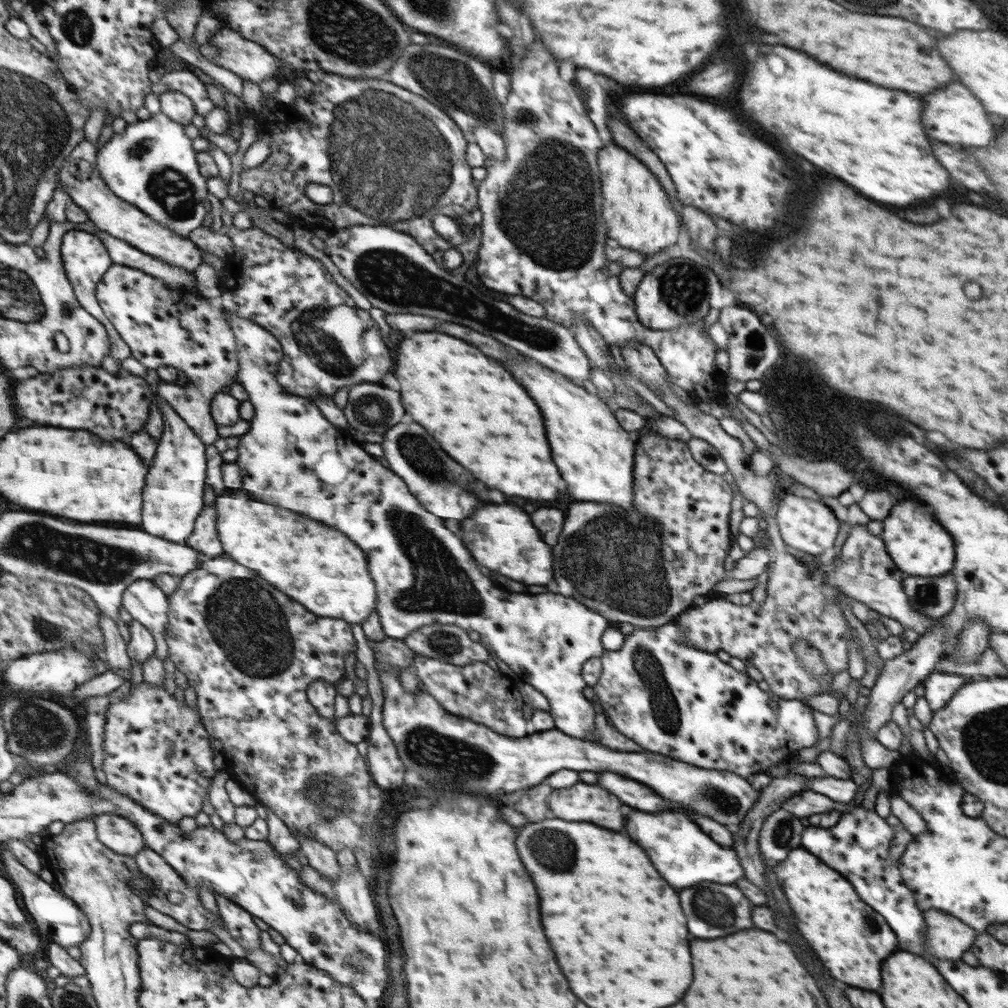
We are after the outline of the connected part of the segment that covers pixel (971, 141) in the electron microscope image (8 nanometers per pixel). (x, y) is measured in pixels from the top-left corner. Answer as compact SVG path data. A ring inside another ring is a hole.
M948 84L944 88L938 88L938 92L928 94L928 132L932 132L932 138L940 142L960 146L988 146L996 136L988 112L964 84Z

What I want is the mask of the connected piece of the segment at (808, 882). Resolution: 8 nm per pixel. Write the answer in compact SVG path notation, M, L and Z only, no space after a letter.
M798 848L798 850L791 851L787 858L788 860L778 864L778 868L775 869L776 876L780 878L780 886L790 900L792 912L796 916L796 924L798 924L800 932L804 934L804 938L810 940L812 950L820 956L820 960L830 970L830 974L834 974L834 978L838 978L840 982L862 988L862 990L882 992L880 966L890 954L896 952L896 946L898 946L896 934L890 930L886 920L876 910L866 906L858 898L859 893L856 892L851 881L840 876L830 865L824 864L824 861L820 862L821 859L815 853Z

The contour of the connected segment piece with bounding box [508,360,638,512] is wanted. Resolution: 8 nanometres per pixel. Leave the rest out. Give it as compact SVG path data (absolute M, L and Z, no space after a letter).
M510 362L508 368L532 388L532 396L540 400L544 416L548 416L548 436L556 448L556 464L564 472L564 482L574 500L616 504L624 510L634 510L634 480L638 446L634 434L616 422L610 408L602 399L574 384L572 379L556 374L536 362Z

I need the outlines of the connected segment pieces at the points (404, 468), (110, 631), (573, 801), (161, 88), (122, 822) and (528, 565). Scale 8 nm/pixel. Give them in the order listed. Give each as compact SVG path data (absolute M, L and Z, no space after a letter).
M416 422L412 424L396 424L390 427L383 435L380 443L384 451L384 459L389 468L396 468L408 484L412 484L412 492L432 508L432 513L446 520L466 520L482 502L492 502L488 496L488 486L474 478L472 474L460 466L456 460L446 456L440 444Z
M102 612L101 627L105 632L106 651L105 656L110 668L122 673L128 680L132 678L132 657L129 653L129 642L126 643L118 619Z
M578 782L570 788L554 790L548 804L554 816L562 820L584 820L616 830L622 830L626 824L626 816L622 814L624 804L600 786Z
M181 69L164 74L159 82L153 84L153 92L158 96L168 91L180 91L191 96L203 118L206 118L217 107L214 100L208 96L204 82L200 80L198 74L194 74L192 69Z
M102 814L97 818L99 838L119 854L135 858L147 848L142 830L120 814Z
M484 504L472 520L462 522L462 530L464 540L468 540L468 548L476 552L476 560L486 568L522 584L546 587L554 580L552 550L544 544L540 532L532 526L532 520L524 510L510 504Z

